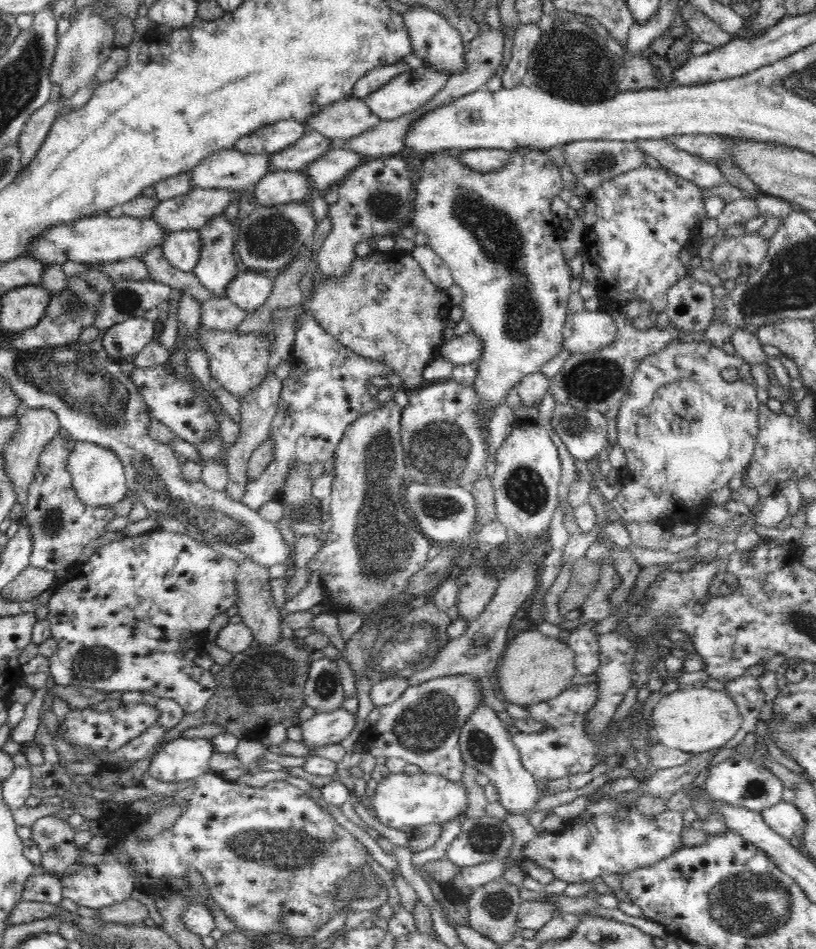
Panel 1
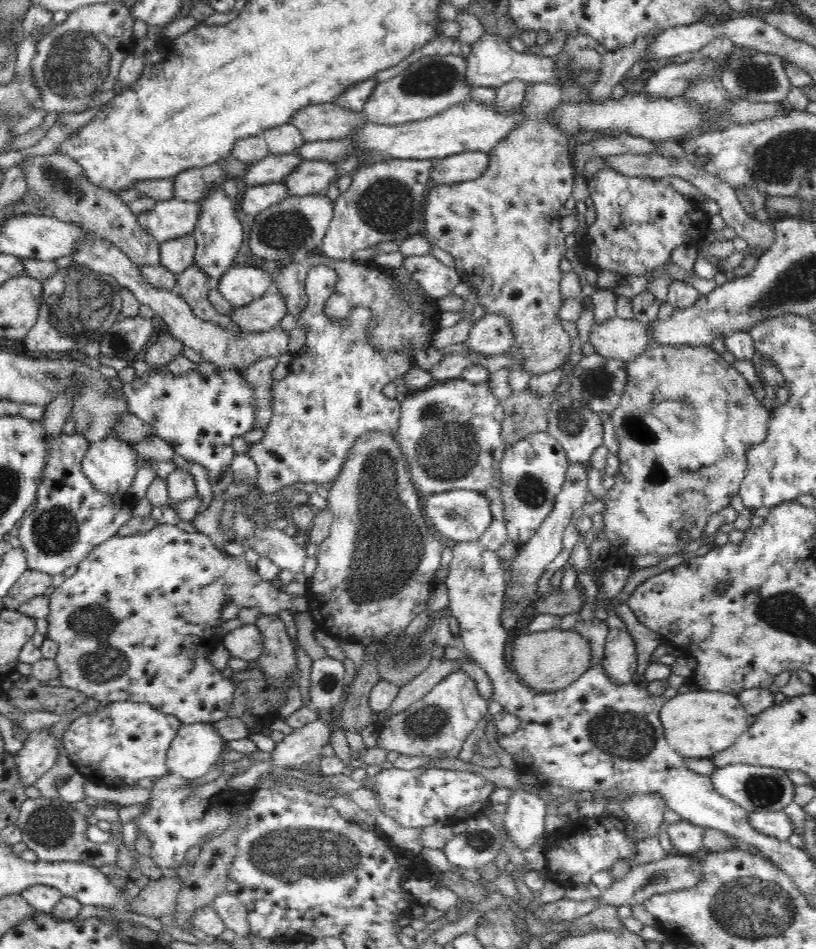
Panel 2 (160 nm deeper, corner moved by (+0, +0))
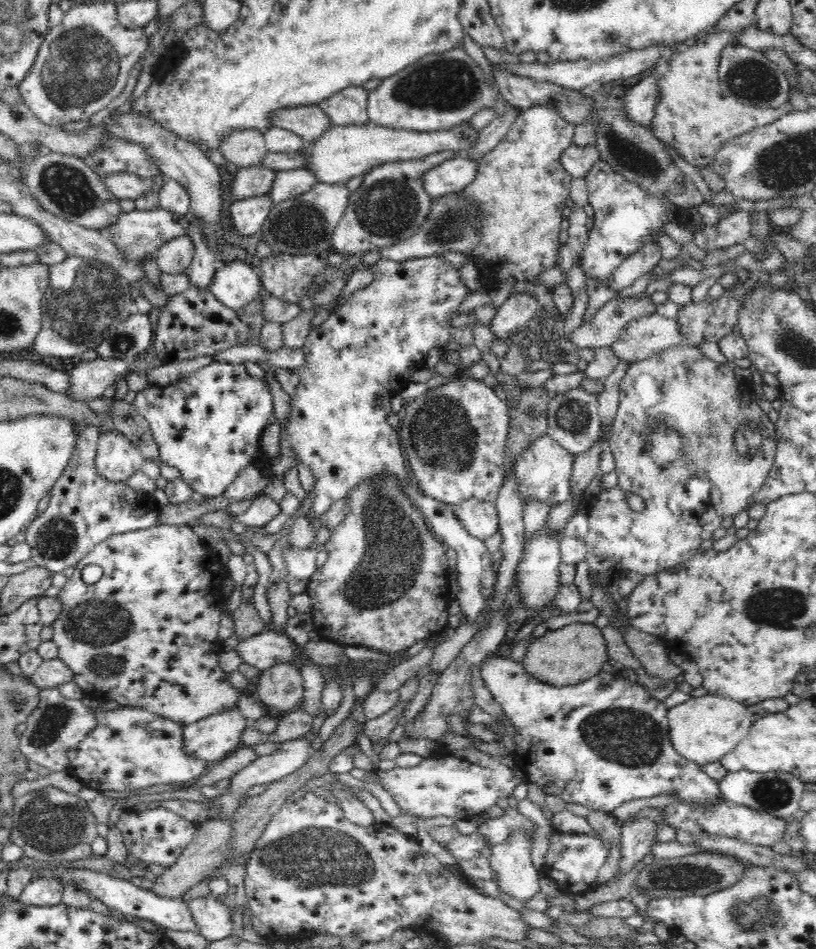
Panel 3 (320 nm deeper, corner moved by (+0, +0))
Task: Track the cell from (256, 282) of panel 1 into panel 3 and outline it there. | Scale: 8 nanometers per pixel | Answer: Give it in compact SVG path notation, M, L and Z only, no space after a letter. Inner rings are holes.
M234 261L226 263L216 272L208 290L224 306L236 311L256 300L263 287L248 264Z

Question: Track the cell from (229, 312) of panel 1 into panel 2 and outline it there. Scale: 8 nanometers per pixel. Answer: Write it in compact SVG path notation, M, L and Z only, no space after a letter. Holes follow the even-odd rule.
M269 290L254 303L235 308L230 318L242 331L268 332L278 327L280 320L288 314L285 300L277 292Z

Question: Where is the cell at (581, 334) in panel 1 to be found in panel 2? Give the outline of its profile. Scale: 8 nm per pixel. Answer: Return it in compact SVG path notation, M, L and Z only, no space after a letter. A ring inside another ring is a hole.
M612 318L595 323L588 342L606 359L616 359L628 364L638 359L650 344L652 329L638 319Z

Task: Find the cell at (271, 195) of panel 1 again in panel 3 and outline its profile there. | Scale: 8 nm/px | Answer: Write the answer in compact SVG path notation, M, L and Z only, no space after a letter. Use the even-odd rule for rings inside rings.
M270 193L236 200L230 206L232 228L238 236L242 236L244 239L255 236L266 223L273 206Z

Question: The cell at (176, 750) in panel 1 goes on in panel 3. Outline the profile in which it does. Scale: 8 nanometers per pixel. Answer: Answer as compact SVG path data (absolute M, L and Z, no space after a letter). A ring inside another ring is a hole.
M228 708L183 728L185 752L190 759L217 764L236 750L245 732L246 718L239 708Z

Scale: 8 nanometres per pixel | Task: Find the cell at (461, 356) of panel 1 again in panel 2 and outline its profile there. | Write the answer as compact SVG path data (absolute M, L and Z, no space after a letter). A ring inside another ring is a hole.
M486 314L475 321L464 344L486 358L507 354L508 348L514 344L514 331L504 315Z

